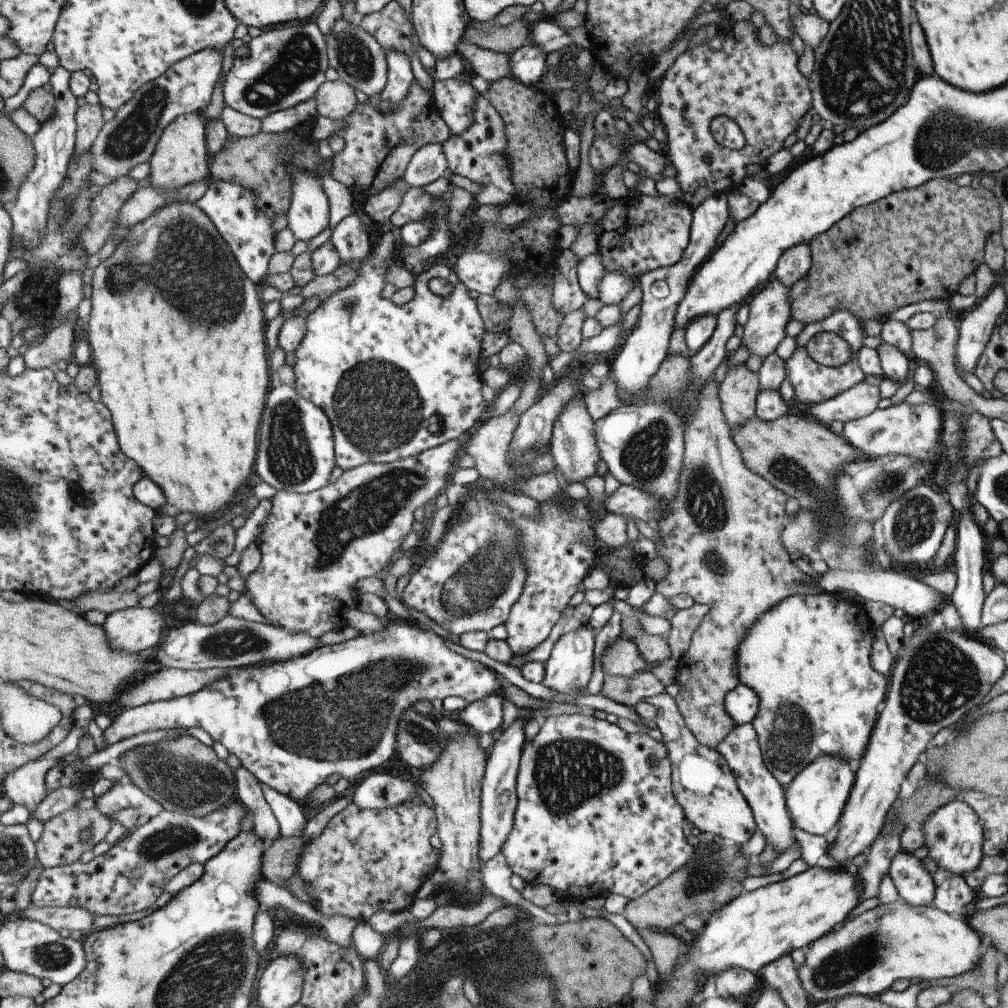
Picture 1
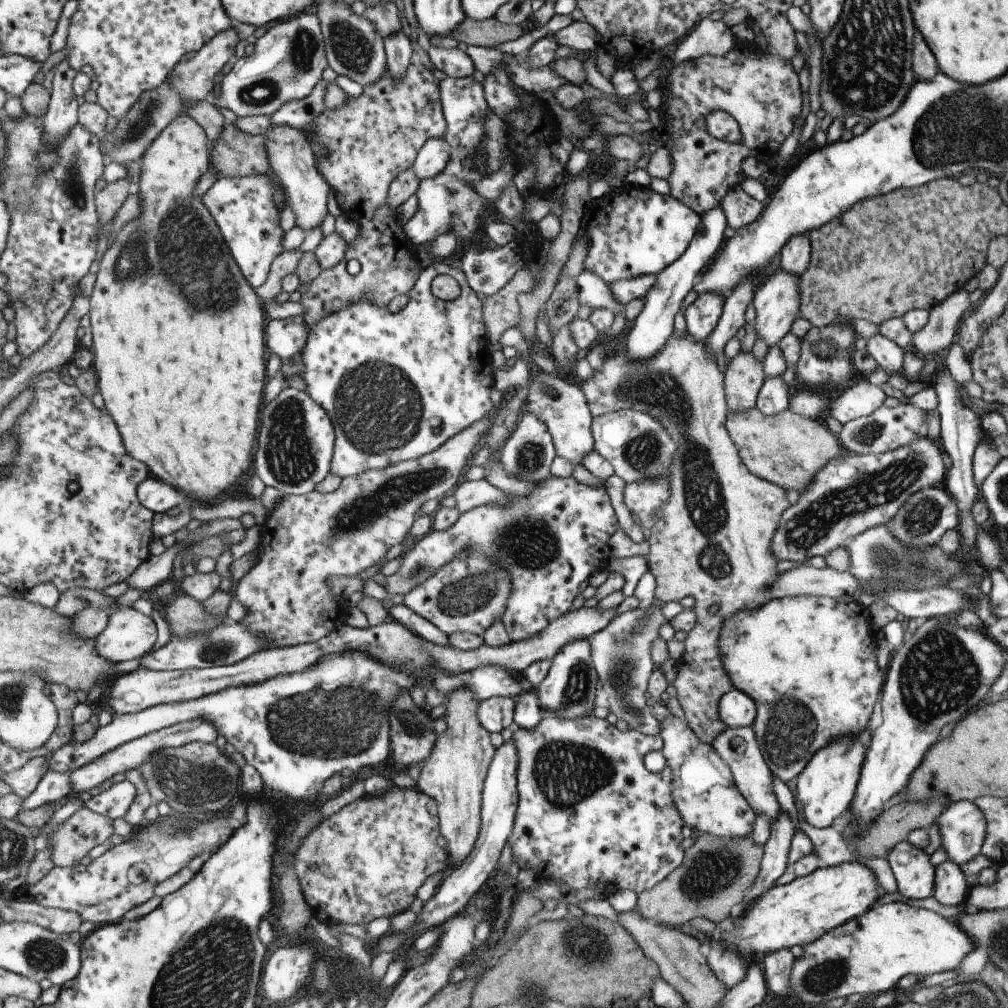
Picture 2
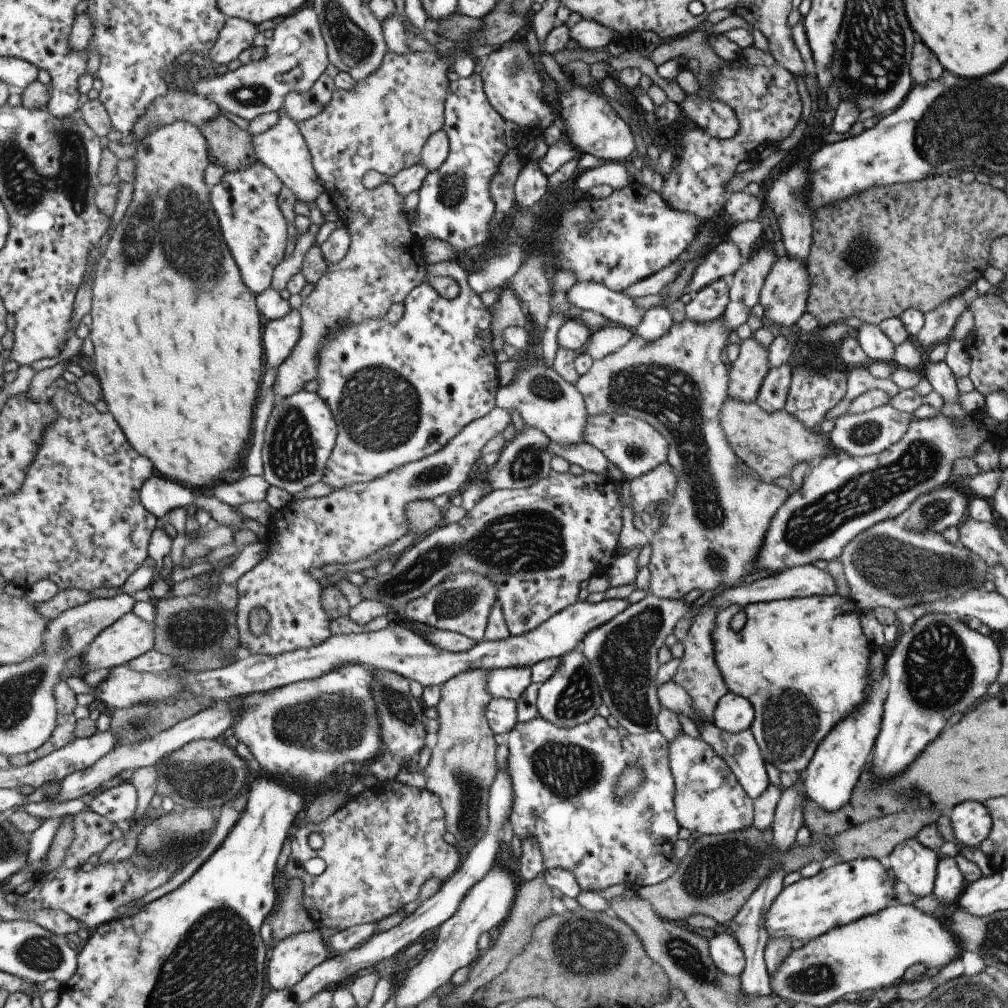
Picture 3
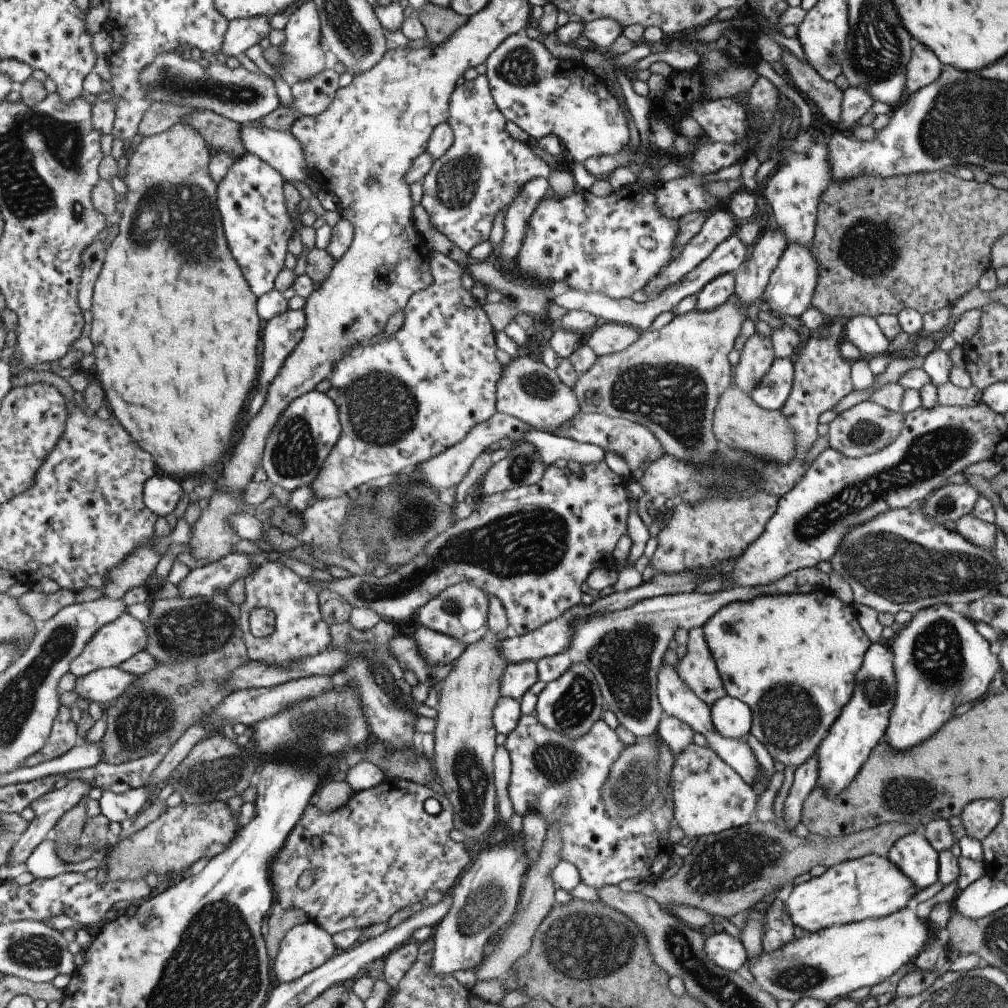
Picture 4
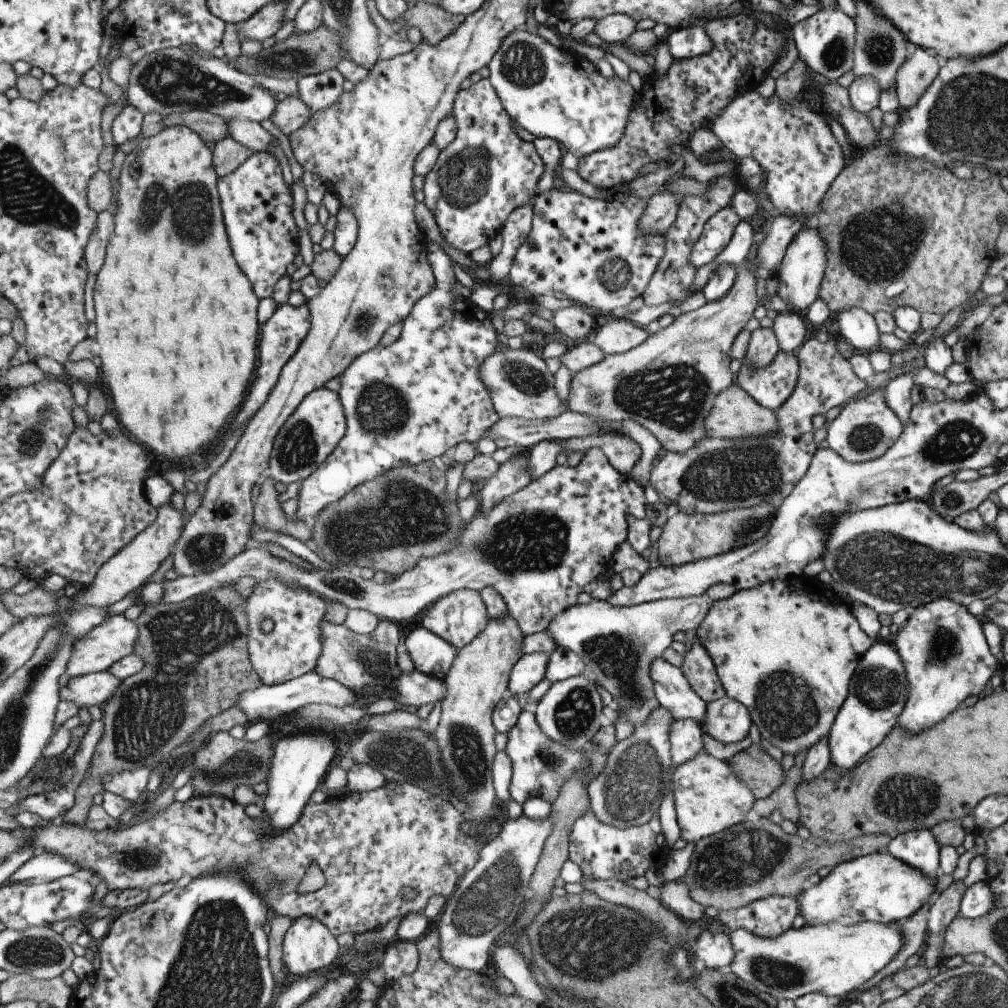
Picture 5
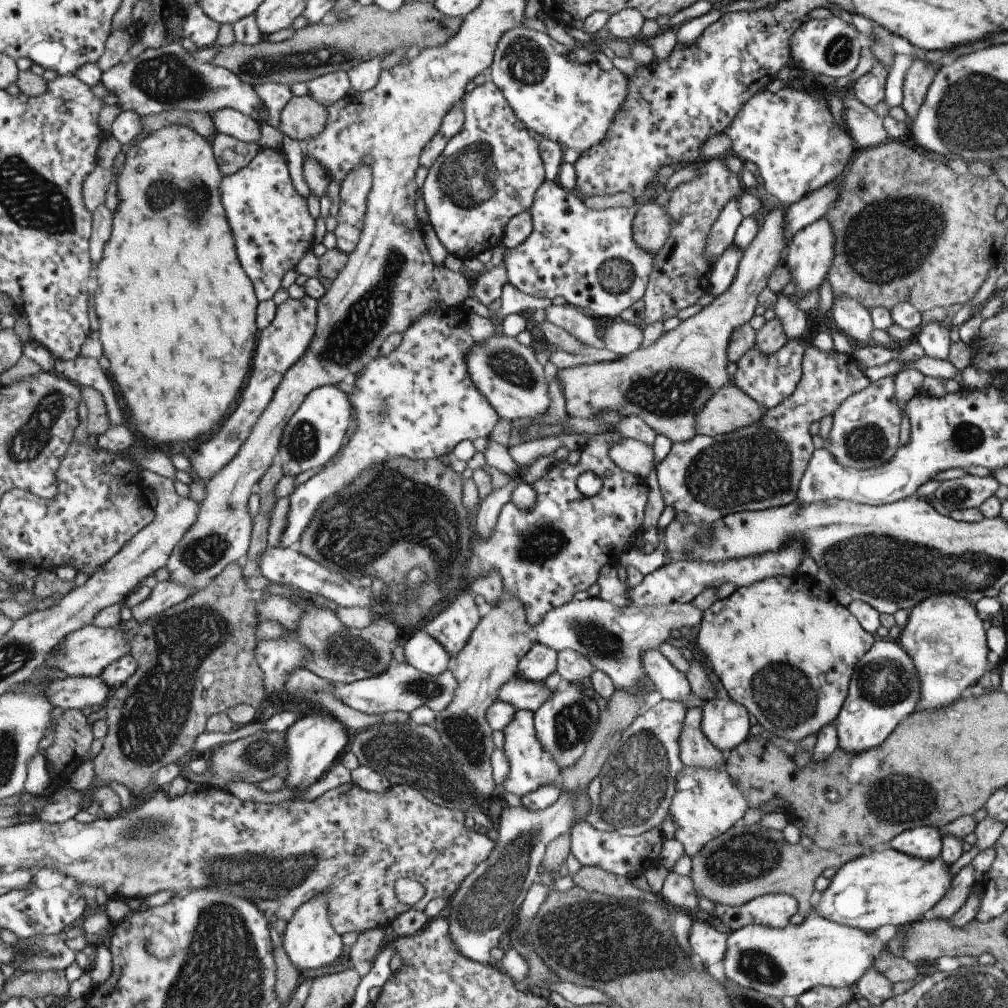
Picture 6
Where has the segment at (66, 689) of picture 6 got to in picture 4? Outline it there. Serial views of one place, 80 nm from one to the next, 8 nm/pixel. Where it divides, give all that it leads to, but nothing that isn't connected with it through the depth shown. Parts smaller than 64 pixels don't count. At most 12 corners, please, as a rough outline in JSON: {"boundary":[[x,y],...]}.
{"boundary":[[119,667],[78,677],[74,692],[109,707],[137,680]]}

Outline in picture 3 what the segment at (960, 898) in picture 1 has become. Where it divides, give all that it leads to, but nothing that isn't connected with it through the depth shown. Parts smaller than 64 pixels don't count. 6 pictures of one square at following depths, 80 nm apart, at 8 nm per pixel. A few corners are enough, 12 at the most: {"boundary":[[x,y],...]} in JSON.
{"boundary":[[953,857],[936,859],[932,894],[940,903],[957,900],[965,888]]}

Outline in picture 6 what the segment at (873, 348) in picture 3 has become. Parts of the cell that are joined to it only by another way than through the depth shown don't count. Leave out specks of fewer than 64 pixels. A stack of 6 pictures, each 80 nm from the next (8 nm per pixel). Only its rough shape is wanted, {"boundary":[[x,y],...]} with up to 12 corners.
{"boundary":[[838,296],[837,330],[854,346],[871,343],[872,320],[858,300]]}

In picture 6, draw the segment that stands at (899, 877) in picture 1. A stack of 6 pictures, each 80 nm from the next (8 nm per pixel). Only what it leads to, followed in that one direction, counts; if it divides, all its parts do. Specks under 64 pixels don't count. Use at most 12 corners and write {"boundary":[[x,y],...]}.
{"boundary":[[927,825],[896,834],[888,845],[918,859],[935,859],[942,838]]}

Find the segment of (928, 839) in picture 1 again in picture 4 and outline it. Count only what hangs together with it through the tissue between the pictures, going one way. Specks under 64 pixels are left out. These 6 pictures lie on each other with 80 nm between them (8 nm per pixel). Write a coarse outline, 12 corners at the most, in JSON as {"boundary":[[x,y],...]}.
{"boundary":[[995,799],[967,803],[958,816],[966,836],[981,840],[997,826]]}

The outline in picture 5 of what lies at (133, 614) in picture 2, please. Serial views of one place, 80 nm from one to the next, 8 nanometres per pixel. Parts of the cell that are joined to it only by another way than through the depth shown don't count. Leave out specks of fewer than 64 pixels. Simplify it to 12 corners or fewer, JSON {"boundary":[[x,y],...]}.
{"boundary":[[114,615],[74,642],[66,674],[108,671],[133,655],[139,625]]}

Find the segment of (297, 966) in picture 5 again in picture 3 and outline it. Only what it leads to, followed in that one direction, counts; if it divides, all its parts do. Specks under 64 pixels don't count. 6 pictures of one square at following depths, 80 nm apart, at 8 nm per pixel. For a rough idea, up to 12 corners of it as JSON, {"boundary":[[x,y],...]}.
{"boundary":[[317,928],[280,940],[266,991],[280,991],[331,955]]}

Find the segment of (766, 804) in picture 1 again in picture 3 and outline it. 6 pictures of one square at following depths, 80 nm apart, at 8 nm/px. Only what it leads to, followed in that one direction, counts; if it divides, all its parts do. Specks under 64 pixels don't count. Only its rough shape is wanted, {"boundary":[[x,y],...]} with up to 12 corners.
{"boundary":[[712,722],[700,738],[731,769],[751,800],[769,784],[749,729]]}

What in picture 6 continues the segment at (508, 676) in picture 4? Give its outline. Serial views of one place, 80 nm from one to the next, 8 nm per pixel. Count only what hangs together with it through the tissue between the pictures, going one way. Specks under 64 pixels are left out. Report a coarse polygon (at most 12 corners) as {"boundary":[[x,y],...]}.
{"boundary":[[533,642],[515,675],[544,680],[556,670],[558,651]]}

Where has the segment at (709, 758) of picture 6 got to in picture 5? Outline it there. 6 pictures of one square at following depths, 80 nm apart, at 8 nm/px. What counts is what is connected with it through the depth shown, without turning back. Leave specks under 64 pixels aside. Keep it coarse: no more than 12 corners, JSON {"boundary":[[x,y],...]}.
{"boundary":[[691,719],[670,726],[671,776],[703,753],[702,726]]}

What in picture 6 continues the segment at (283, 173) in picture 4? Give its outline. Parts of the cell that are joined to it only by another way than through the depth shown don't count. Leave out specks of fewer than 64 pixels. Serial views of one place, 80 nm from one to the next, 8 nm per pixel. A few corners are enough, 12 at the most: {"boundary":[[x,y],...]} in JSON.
{"boundary":[[238,110],[210,112],[215,128],[257,143],[259,126]]}

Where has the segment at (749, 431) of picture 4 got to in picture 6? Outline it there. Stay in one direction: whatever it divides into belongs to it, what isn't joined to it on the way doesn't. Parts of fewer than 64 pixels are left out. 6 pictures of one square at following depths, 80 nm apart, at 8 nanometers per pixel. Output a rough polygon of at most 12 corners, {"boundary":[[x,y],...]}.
{"boundary":[[728,382],[703,403],[694,431],[724,435],[765,409]]}

